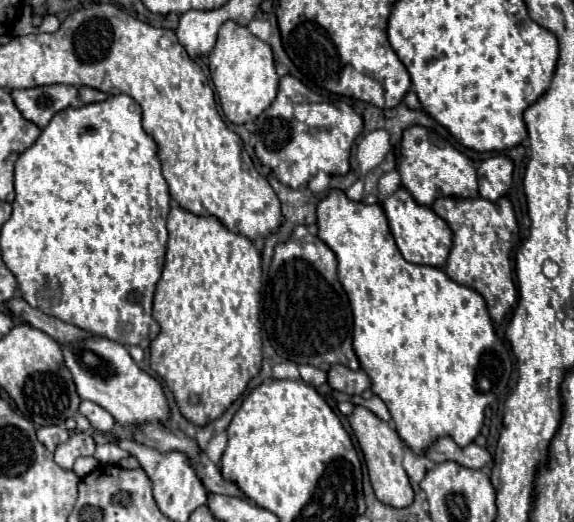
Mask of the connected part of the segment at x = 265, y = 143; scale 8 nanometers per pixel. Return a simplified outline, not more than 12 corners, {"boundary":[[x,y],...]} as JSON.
{"boundary":[[298,79],[256,119],[256,157],[286,187],[346,175],[362,117]]}

